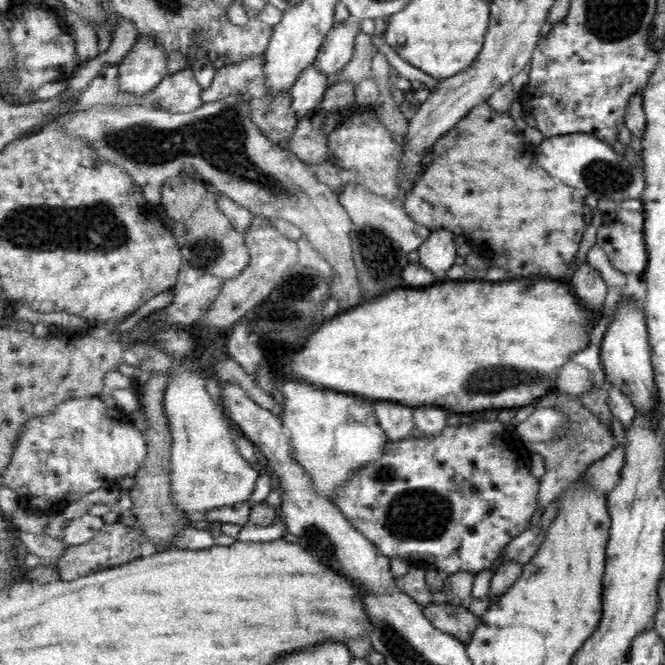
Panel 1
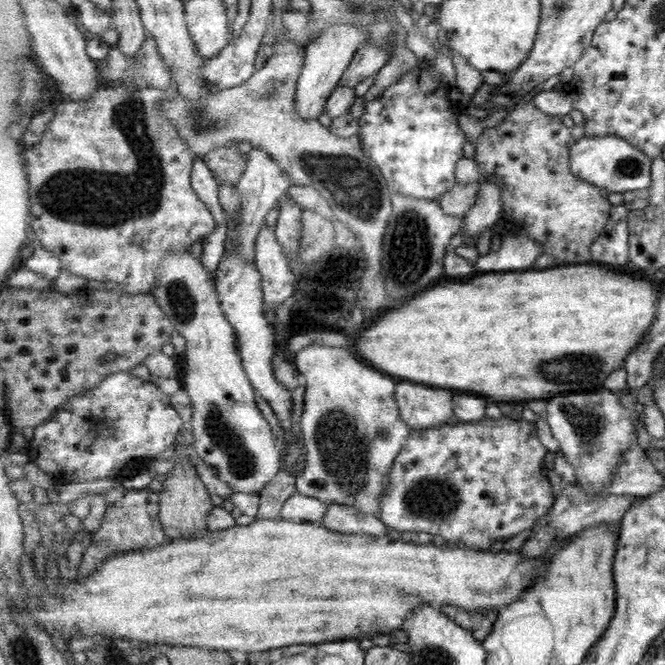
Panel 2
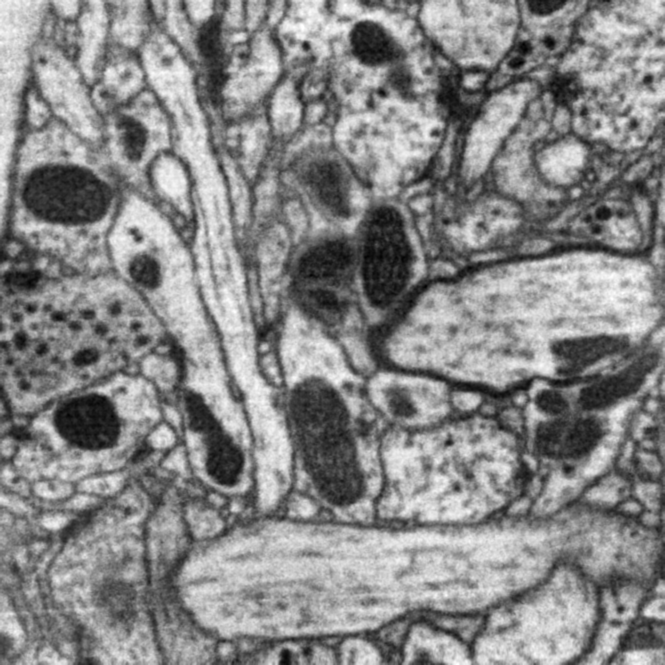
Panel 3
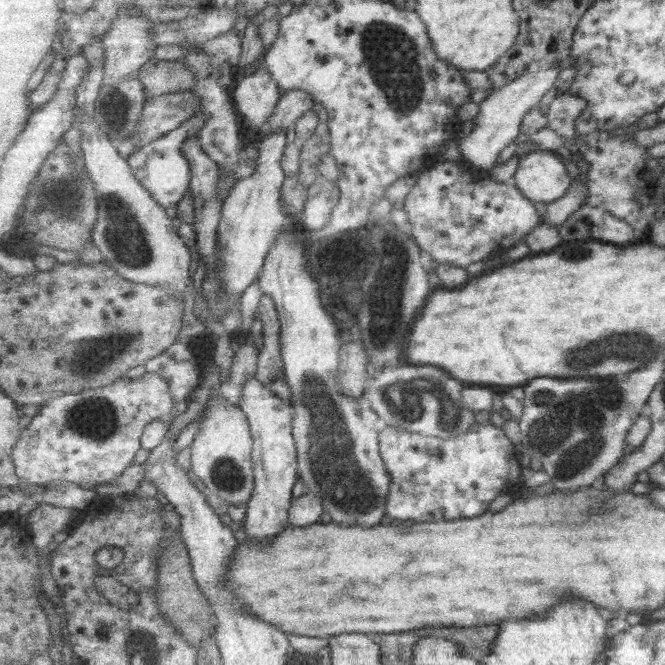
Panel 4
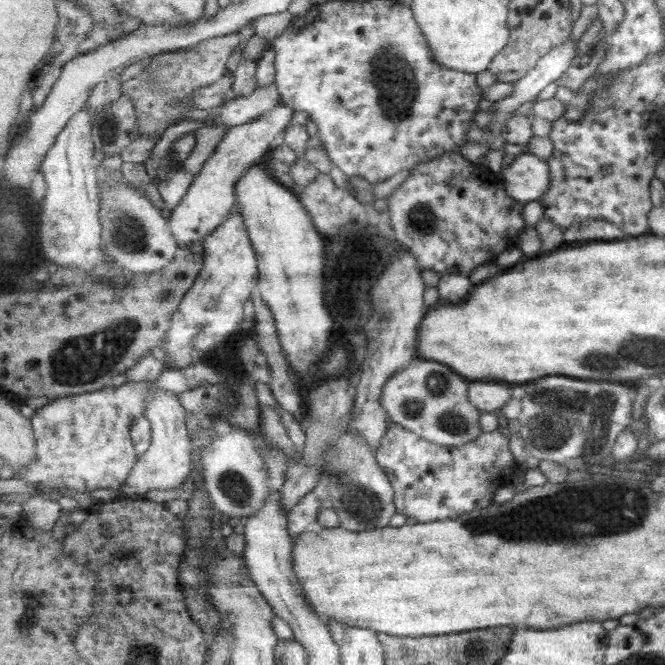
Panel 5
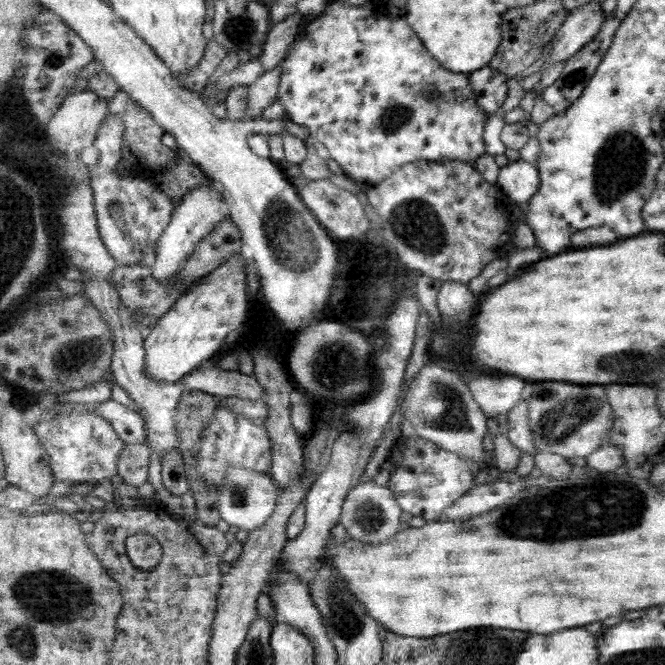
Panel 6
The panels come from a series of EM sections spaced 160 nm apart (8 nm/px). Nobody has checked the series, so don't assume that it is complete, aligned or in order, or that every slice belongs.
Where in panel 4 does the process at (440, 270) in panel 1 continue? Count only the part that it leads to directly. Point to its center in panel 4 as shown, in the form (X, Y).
(500, 120)

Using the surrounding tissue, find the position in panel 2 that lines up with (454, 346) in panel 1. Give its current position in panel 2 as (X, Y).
(484, 336)

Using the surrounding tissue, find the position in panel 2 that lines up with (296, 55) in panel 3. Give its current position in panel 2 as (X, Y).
(318, 61)

